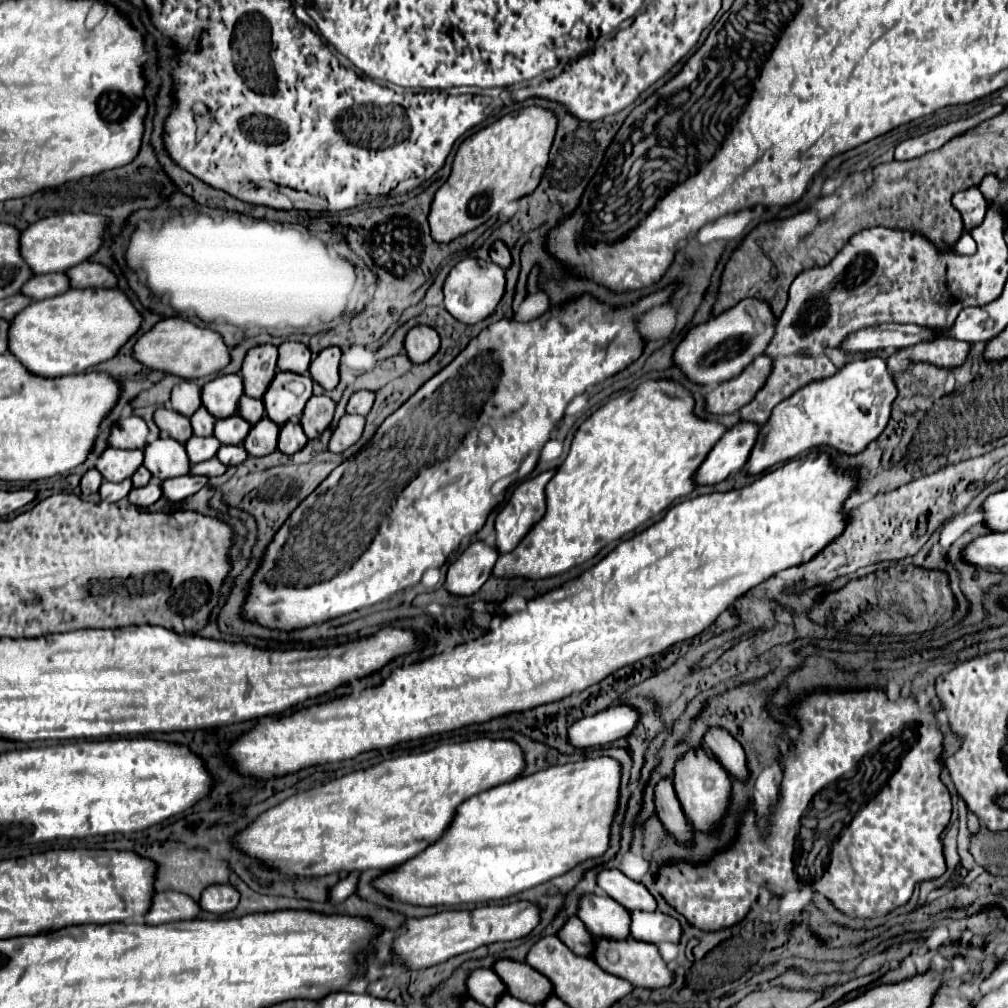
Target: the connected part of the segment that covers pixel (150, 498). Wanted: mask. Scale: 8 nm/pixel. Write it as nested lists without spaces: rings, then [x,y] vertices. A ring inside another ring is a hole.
[[[151,480],[151,482],[149,482],[147,486],[143,486],[143,488],[133,488],[127,498],[129,498],[133,504],[137,504],[137,506],[151,506],[151,504],[155,504],[161,496],[163,496],[161,484],[159,484],[157,480]]]

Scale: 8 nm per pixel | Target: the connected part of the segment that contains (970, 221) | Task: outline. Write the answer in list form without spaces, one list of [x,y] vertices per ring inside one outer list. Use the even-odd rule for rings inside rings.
[[[971,186],[967,190],[961,190],[953,196],[953,206],[961,212],[963,216],[963,226],[965,226],[965,232],[975,228],[977,224],[983,222],[985,218],[985,212],[987,212],[987,204],[985,204],[985,198],[981,196],[979,188]]]

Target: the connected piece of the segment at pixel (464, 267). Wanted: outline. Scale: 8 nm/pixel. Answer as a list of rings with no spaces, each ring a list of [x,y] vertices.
[[[477,258],[461,260],[449,272],[449,276],[445,280],[445,308],[447,308],[447,312],[453,318],[457,318],[459,322],[469,324],[469,326],[491,316],[495,312],[495,308],[499,306],[503,294],[505,294],[505,272],[497,264],[477,260]]]

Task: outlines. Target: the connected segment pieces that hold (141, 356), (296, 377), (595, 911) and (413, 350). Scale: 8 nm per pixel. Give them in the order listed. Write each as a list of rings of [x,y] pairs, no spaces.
[[[173,316],[173,318],[161,320],[137,340],[135,358],[153,370],[163,370],[163,372],[193,380],[193,378],[217,374],[219,370],[223,370],[231,362],[231,352],[219,332],[209,328],[199,328],[179,316]]]
[[[277,372],[273,384],[263,396],[265,414],[279,426],[293,416],[301,416],[307,400],[313,396],[313,380],[309,374]]]
[[[587,894],[581,900],[579,918],[597,940],[631,938],[631,914],[609,896]]]
[[[415,326],[405,336],[405,350],[413,364],[425,364],[439,352],[439,334],[429,326]]]

